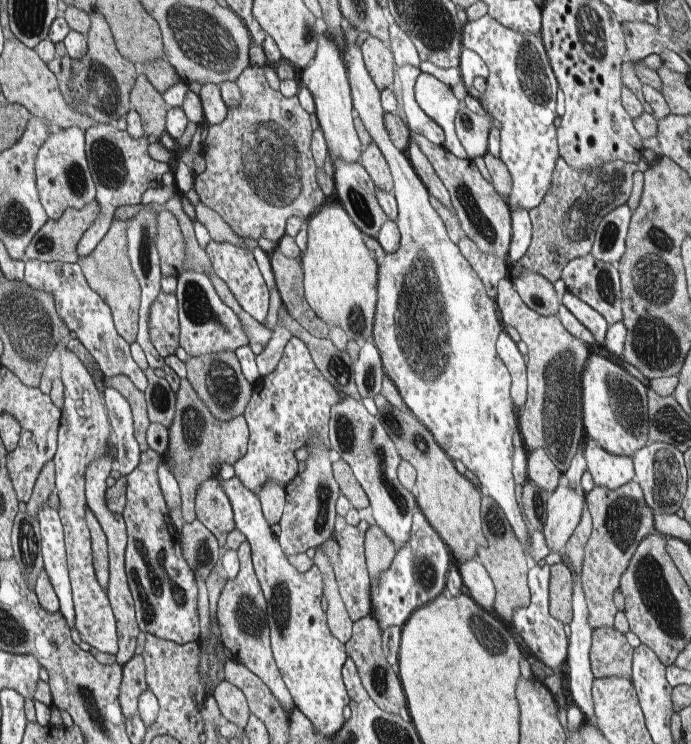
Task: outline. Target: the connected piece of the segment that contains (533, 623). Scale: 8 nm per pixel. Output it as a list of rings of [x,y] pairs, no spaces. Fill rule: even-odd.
[[[534,565],[528,572],[528,584],[531,585],[531,603],[523,608],[516,608],[512,616],[512,628],[525,644],[525,650],[543,662],[547,668],[559,671],[567,661],[569,640],[564,631],[564,625],[558,622],[549,611],[549,578],[550,567]]]

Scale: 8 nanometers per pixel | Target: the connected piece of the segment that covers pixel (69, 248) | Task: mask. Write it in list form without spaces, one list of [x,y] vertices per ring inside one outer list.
[[[94,201],[80,210],[68,208],[58,220],[49,218],[28,244],[23,260],[76,263],[79,259],[80,240],[92,226],[96,216],[100,216],[100,205]]]

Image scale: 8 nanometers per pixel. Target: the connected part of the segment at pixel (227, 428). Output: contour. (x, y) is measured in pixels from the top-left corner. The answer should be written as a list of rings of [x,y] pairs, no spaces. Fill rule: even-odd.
[[[187,378],[180,381],[176,394],[176,410],[169,428],[170,460],[174,464],[174,476],[179,484],[181,496],[181,512],[186,523],[194,522],[196,514],[196,495],[202,482],[217,477],[222,464],[234,466],[248,450],[249,430],[243,416],[238,416],[230,422],[215,419],[202,398],[194,392]]]

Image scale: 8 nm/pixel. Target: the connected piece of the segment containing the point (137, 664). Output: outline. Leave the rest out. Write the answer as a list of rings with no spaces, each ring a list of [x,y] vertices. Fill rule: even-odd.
[[[142,654],[134,655],[123,666],[123,688],[120,688],[120,704],[124,716],[132,719],[139,711],[140,695],[149,689],[147,686],[147,665]]]

